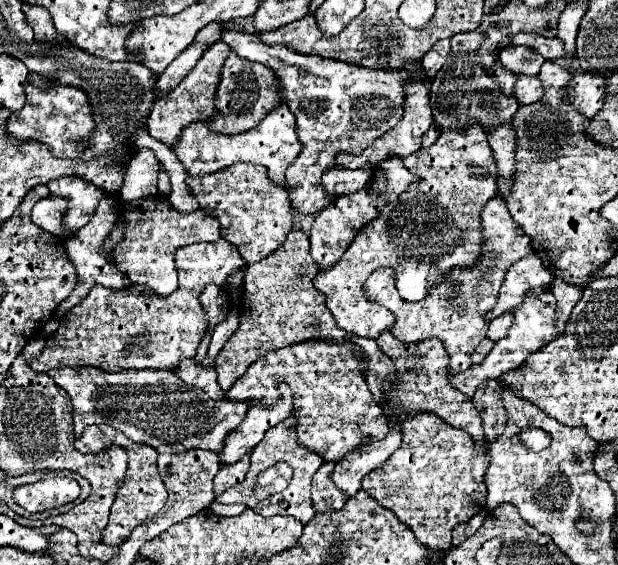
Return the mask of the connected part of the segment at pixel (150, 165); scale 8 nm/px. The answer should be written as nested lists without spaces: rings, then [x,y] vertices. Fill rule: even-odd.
[[[140,149],[136,153],[136,159],[132,159],[132,163],[128,163],[126,169],[128,171],[124,175],[124,185],[118,191],[120,199],[132,203],[132,201],[154,197],[158,193],[156,185],[158,185],[160,161],[150,149]]]

